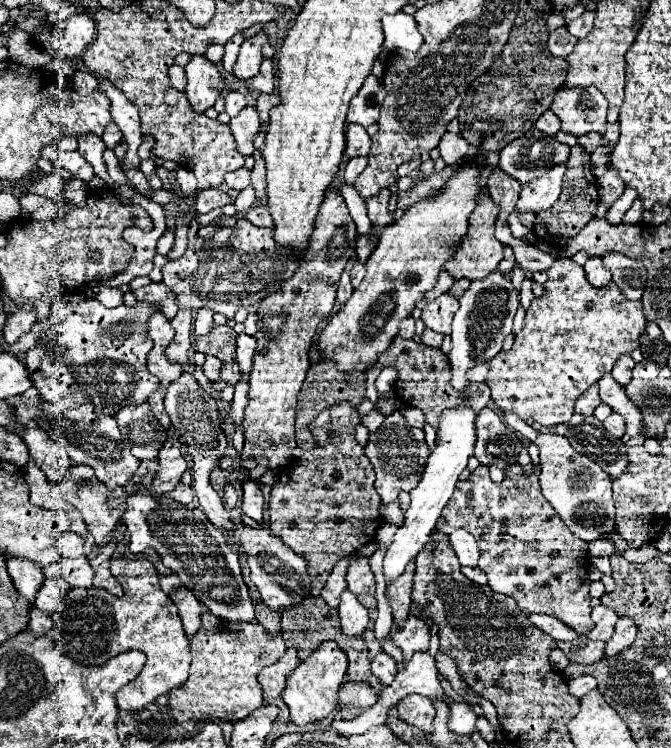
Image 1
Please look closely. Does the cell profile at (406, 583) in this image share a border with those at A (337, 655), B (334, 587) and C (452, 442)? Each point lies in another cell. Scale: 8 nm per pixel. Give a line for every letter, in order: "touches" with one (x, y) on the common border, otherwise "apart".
A: apart
B: apart
C: touches (402, 572)

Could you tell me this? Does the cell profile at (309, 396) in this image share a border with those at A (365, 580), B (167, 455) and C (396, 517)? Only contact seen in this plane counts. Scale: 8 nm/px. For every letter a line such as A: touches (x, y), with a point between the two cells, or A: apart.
A: apart
B: apart
C: apart

